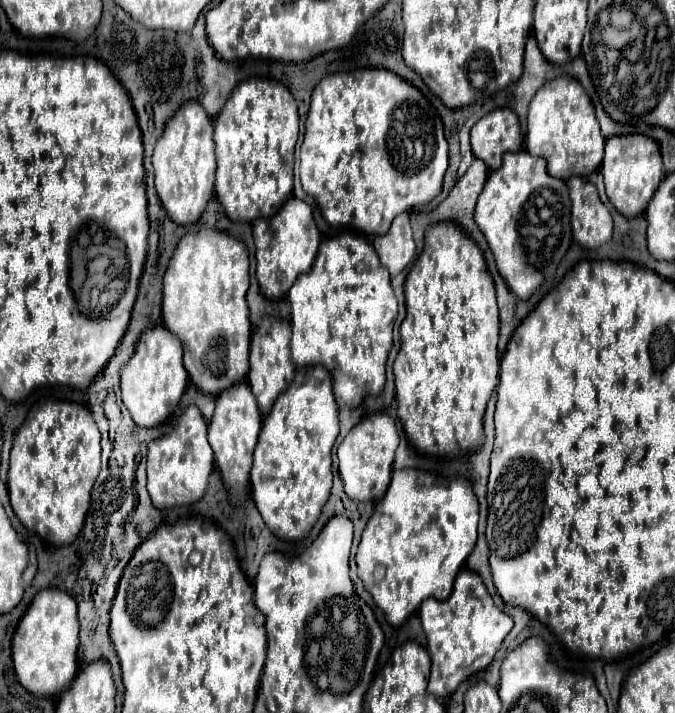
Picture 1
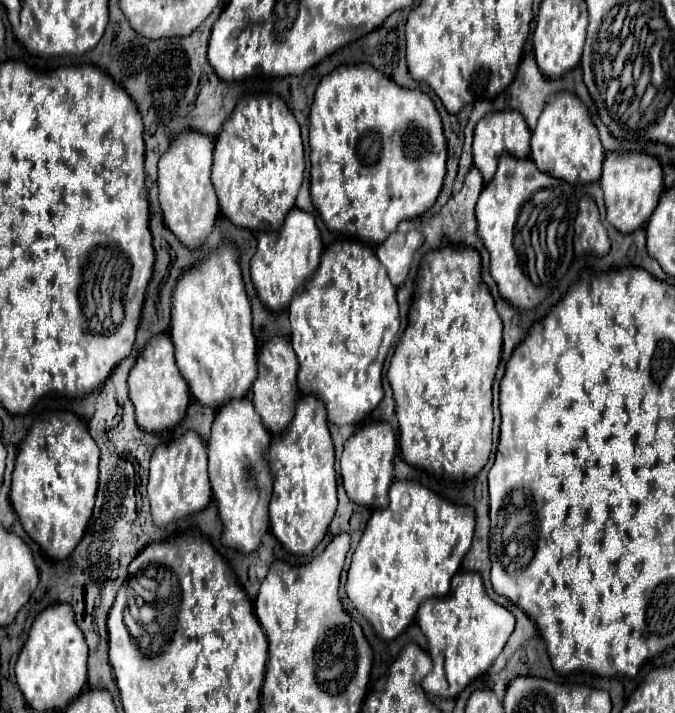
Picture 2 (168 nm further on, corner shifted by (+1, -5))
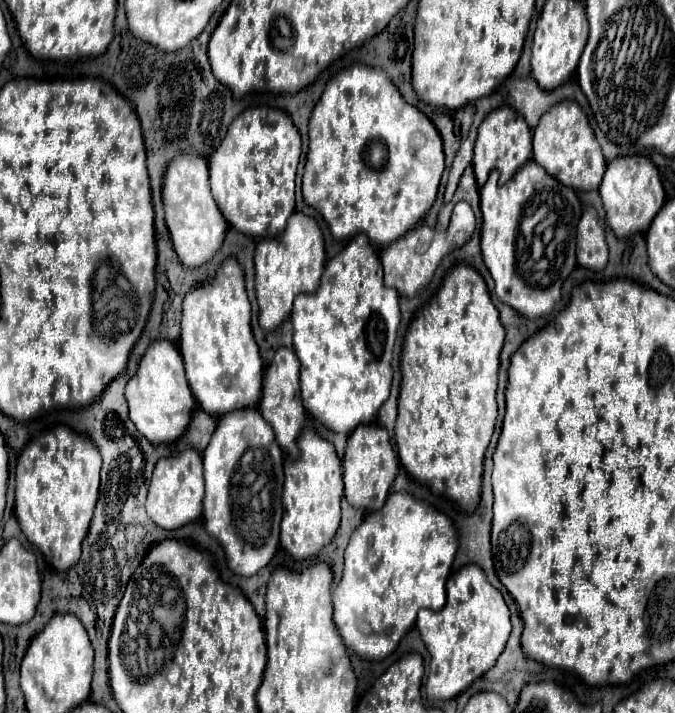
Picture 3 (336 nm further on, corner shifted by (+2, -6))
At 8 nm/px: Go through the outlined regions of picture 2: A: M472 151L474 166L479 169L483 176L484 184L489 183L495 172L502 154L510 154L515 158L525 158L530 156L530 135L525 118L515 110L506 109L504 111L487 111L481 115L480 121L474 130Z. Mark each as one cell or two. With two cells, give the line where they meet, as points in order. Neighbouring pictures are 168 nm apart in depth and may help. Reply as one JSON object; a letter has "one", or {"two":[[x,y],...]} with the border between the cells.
{"A":"one"}

